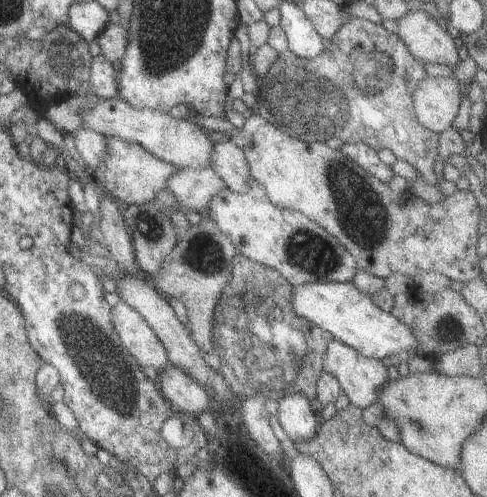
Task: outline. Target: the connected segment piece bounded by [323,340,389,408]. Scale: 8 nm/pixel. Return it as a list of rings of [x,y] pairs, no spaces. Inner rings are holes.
[[[331,340],[327,344],[325,356],[323,356],[323,372],[327,372],[329,376],[333,376],[339,382],[339,386],[345,392],[349,404],[353,404],[357,408],[367,408],[367,406],[375,404],[381,386],[389,380],[387,378],[387,368],[381,364],[381,360],[365,358],[357,350],[349,348],[347,344],[343,344],[339,340]]]

